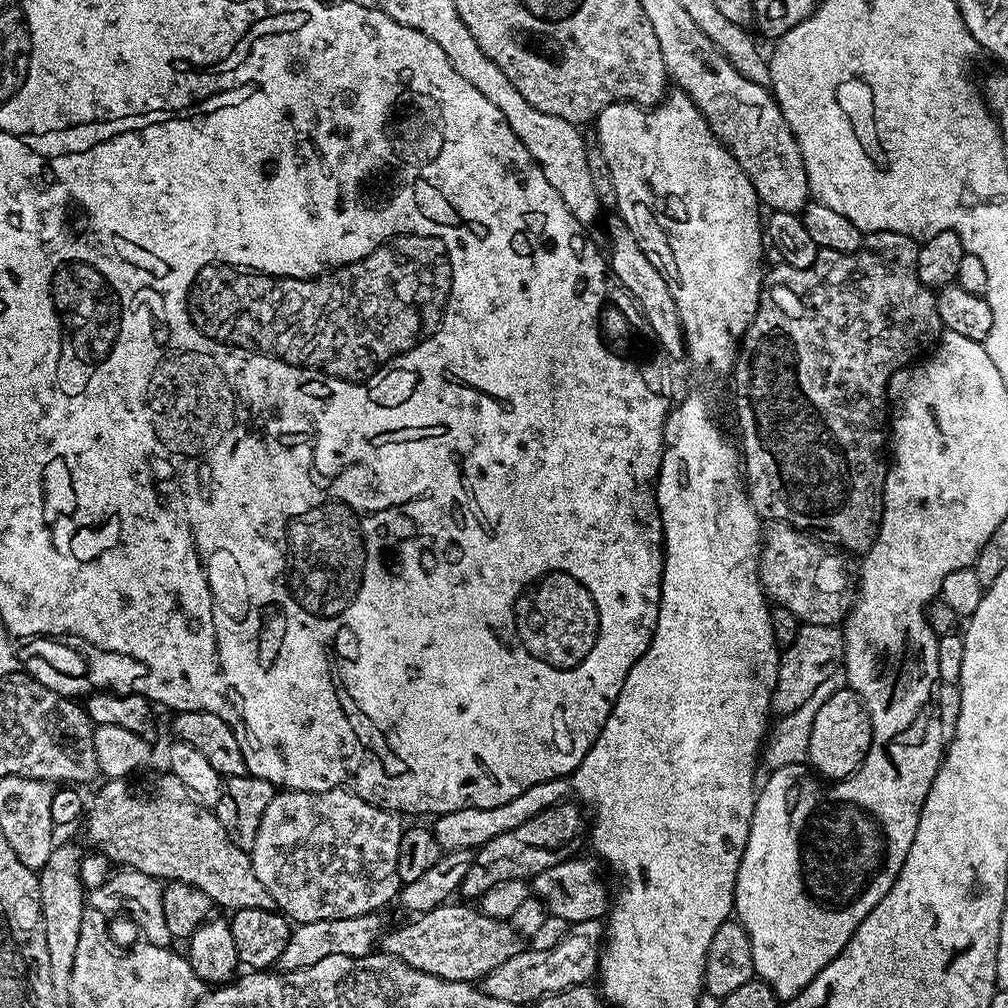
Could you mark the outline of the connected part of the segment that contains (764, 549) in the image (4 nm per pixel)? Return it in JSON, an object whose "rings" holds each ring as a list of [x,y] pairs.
{"rings":[[[781,520],[767,521],[763,530],[764,545],[760,547],[760,585],[764,588],[764,595],[773,605],[790,610],[790,614],[797,616],[803,623],[839,625],[858,599],[858,580],[853,569],[851,572],[844,561],[845,553],[817,542],[809,533]]]}

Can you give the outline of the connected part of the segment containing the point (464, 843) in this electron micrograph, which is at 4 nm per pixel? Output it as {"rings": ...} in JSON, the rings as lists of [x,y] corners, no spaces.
{"rings":[[[567,779],[547,780],[538,786],[530,786],[530,790],[522,790],[518,798],[510,798],[510,802],[502,802],[502,806],[490,806],[489,808],[463,808],[447,812],[435,817],[430,831],[440,843],[441,853],[467,852],[482,847],[490,838],[498,838],[498,834],[506,834],[506,830],[514,830],[514,826],[522,826],[534,814],[551,808],[553,804],[561,803],[568,792]]]}

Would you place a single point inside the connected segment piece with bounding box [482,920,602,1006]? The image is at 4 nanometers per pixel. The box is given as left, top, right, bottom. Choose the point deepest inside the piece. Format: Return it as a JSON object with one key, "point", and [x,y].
{"point":[527,976]}

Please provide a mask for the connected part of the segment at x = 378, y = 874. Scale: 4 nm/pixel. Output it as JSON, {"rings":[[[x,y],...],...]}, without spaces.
{"rings":[[[332,788],[329,792],[289,792],[287,790],[277,791],[274,798],[270,798],[270,806],[266,806],[266,814],[262,814],[262,822],[258,822],[258,834],[254,838],[250,849],[254,874],[258,874],[258,882],[266,886],[270,894],[273,905],[289,921],[296,924],[306,922],[318,922],[326,918],[350,918],[351,916],[361,916],[367,912],[374,912],[383,909],[383,904],[388,904],[397,899],[402,887],[402,881],[398,873],[398,850],[400,849],[400,839],[404,833],[401,817],[387,812],[385,808],[380,808],[377,804],[366,802],[358,798],[352,792],[344,788]]]}

